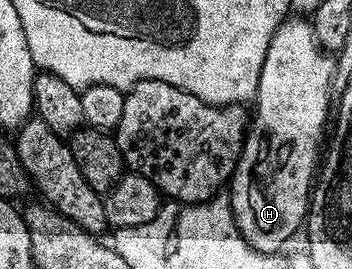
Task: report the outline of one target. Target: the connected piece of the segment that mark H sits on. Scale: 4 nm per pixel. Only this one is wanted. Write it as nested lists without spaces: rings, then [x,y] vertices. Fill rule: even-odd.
[[[304,17],[285,18],[266,49],[266,61],[262,61],[262,73],[254,100],[256,115],[254,111],[248,133],[244,136],[244,148],[240,151],[230,180],[230,202],[232,216],[236,218],[236,228],[254,249],[279,252],[283,248],[280,246],[299,227],[301,230],[305,222],[314,176],[318,171],[318,160],[322,155],[322,140],[330,123],[328,98],[332,99],[334,95],[331,87],[334,71],[333,56],[316,44],[311,22]]]

